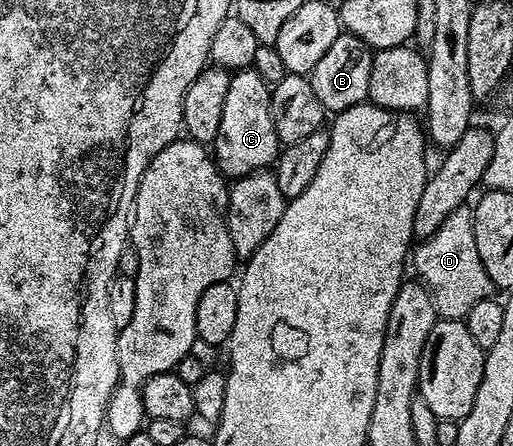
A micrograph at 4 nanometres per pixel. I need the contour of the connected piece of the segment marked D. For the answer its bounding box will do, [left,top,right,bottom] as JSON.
[411,211,495,321]

